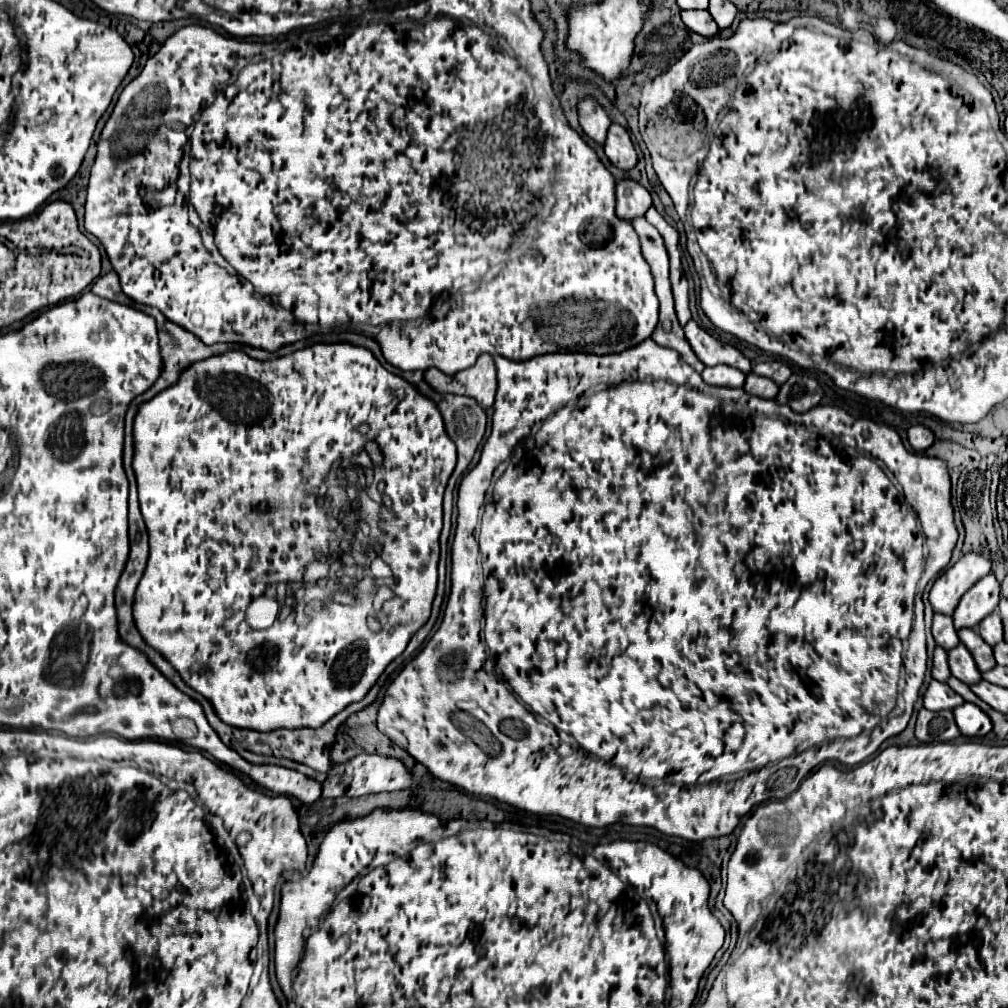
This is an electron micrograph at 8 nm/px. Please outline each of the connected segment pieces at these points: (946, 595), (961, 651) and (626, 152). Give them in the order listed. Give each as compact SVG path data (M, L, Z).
M963 554L951 568L947 568L931 586L929 602L935 612L951 616L961 596L983 576L991 572L991 562L981 554Z
M963 644L951 648L947 654L949 654L949 668L951 668L951 674L955 678L963 680L969 686L981 680L981 672L975 666L975 660L973 660L971 652Z
M615 122L607 130L605 154L621 170L631 170L637 164L637 154L635 154L633 142L629 138L629 132Z

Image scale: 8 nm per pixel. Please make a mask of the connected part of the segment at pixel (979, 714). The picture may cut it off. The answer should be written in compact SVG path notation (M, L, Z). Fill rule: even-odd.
M961 704L953 710L955 714L955 722L961 730L963 736L975 736L975 738L981 738L985 736L987 732L991 732L991 720L989 716L975 704Z

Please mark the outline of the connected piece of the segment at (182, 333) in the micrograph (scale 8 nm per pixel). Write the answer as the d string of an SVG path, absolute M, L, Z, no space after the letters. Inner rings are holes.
M165 316L163 320L157 320L157 326L159 326L159 346L161 346L161 356L163 356L163 374L161 378L153 384L151 390L147 390L145 394L137 396L133 400L135 406L155 398L155 394L163 392L167 386L173 386L175 380L179 380L179 374L195 364L195 360L203 360L203 358L209 358L213 354L219 354L219 352L225 352L223 348L227 346L205 346L197 336L193 336L191 332L183 330L181 326L169 322Z

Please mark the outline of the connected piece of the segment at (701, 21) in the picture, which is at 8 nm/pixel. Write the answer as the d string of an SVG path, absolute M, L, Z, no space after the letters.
M681 10L681 18L689 30L693 30L705 38L711 38L719 32L719 28L715 26L715 20L711 18L711 14L707 10L687 10L687 12Z

